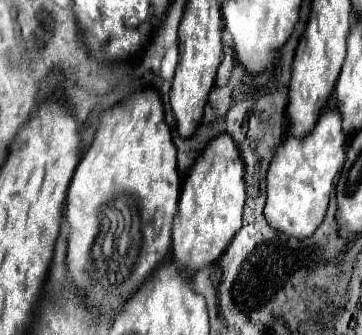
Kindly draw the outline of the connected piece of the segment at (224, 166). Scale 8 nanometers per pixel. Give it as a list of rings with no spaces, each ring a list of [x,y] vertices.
[[[227,134],[211,140],[191,168],[181,190],[179,212],[173,220],[173,258],[181,266],[181,270],[191,274],[213,264],[241,228],[245,204],[243,174],[245,170],[243,160],[239,158],[237,144]]]

